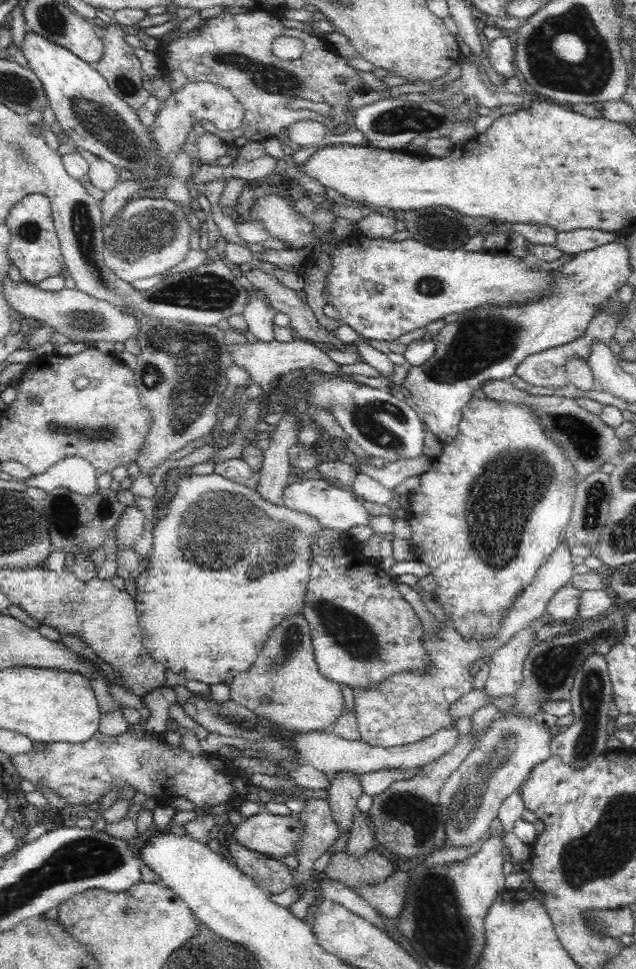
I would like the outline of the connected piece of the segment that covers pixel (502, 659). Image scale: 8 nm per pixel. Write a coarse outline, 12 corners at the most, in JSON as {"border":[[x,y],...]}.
{"border":[[534,630],[517,633],[498,648],[484,691],[514,696],[523,683]]}

